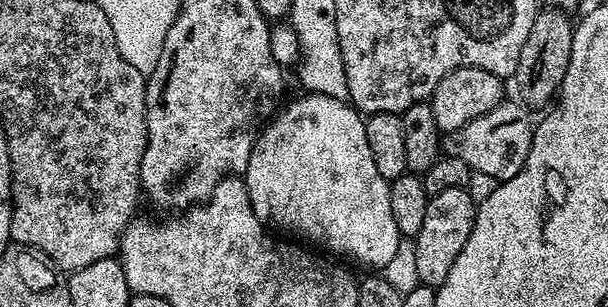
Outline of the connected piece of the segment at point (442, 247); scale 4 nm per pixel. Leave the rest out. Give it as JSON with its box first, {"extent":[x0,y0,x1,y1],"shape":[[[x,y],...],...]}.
{"extent":[413,187,476,289],"shape":[[[467,187],[445,189],[428,198],[421,233],[413,237],[417,257],[417,277],[422,286],[438,289],[445,281],[445,277],[449,277],[449,269],[453,269],[457,253],[465,249],[465,241],[469,241],[469,233],[473,233],[476,210],[476,200],[471,198],[471,192]]]}

